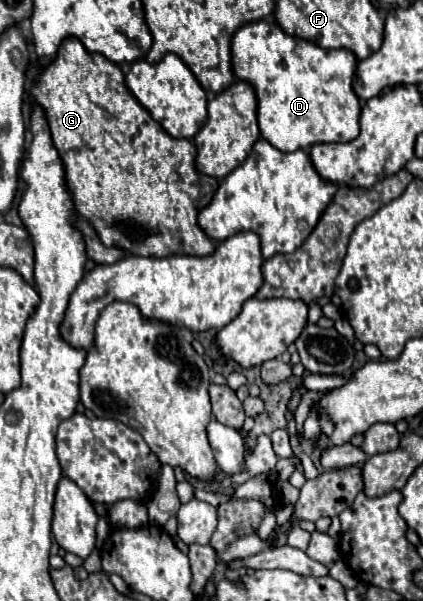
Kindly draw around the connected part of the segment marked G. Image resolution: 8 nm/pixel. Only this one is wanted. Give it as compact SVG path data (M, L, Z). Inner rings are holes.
M71 36L61 42L55 60L47 64L31 60L25 76L33 82L27 90L29 102L43 110L53 146L59 152L73 208L79 216L87 218L107 248L115 246L131 256L207 256L213 252L215 242L197 228L197 212L209 204L217 182L197 172L195 146L189 140L171 138L127 90L123 72L115 62L101 54L87 52L85 46Z

